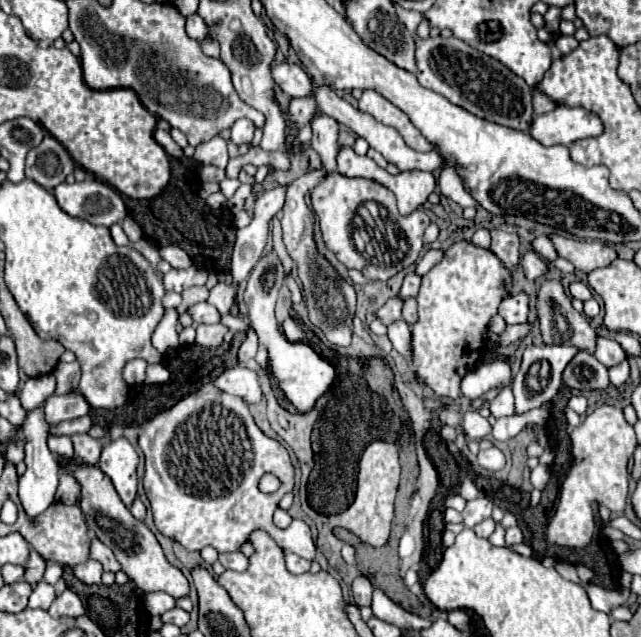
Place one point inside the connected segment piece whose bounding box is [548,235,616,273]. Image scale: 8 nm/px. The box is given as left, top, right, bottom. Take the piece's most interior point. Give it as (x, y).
(586, 256)

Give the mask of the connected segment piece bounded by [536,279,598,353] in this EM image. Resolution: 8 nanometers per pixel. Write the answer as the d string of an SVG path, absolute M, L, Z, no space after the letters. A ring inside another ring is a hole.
M546 279L540 287L538 293L538 323L540 323L540 331L542 331L542 339L546 345L570 345L570 347L578 347L582 351L594 353L594 339L598 337L598 333L592 329L592 325L588 323L588 319L574 311L574 307L570 305L570 297L564 291L564 287L558 281L550 281Z

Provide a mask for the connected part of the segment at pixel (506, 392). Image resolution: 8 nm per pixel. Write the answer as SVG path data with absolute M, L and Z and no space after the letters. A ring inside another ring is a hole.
M508 387L502 389L494 401L490 401L490 413L496 419L514 413L514 395L512 395L512 391Z

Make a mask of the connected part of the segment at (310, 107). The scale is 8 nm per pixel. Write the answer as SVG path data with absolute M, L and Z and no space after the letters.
M292 99L288 111L288 127L294 127L294 131L302 129L306 123L310 123L314 111L316 111L314 99Z

